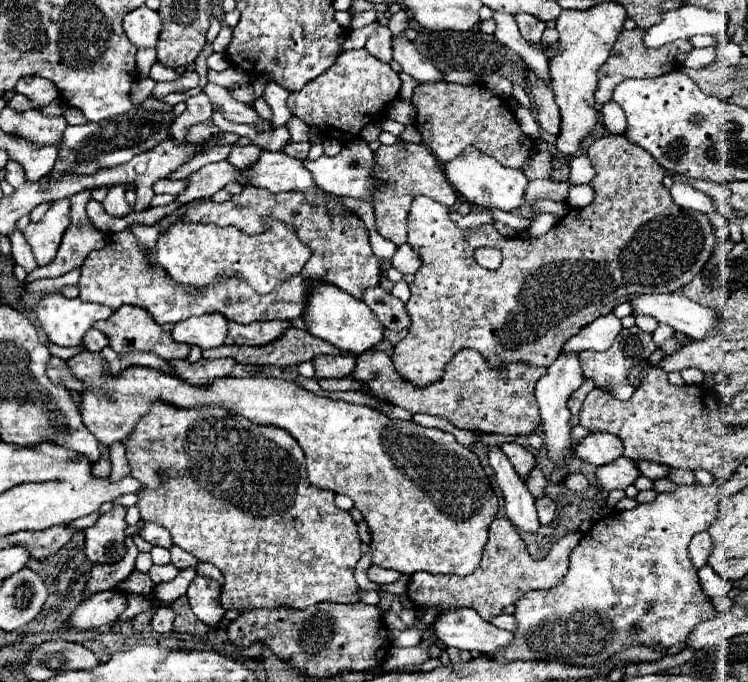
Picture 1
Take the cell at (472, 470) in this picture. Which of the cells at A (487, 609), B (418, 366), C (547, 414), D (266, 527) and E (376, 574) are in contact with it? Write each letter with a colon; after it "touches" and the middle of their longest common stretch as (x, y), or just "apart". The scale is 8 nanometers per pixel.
A: touches (459, 574)
B: apart
C: apart
D: touches (208, 407)
E: touches (387, 568)

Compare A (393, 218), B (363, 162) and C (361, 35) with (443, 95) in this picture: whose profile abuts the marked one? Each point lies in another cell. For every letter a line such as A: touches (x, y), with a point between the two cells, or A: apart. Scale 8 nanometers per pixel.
A: touches (432, 153)
B: apart
C: apart

